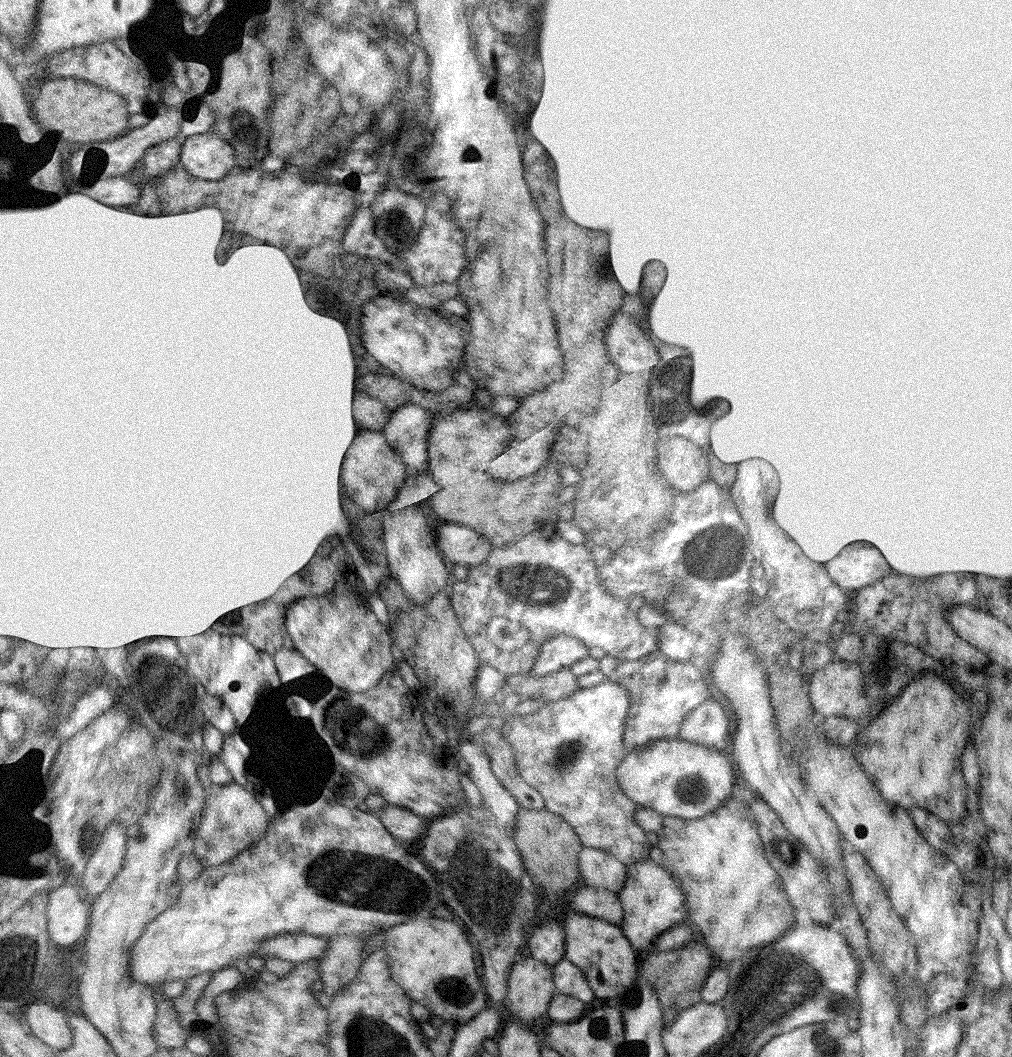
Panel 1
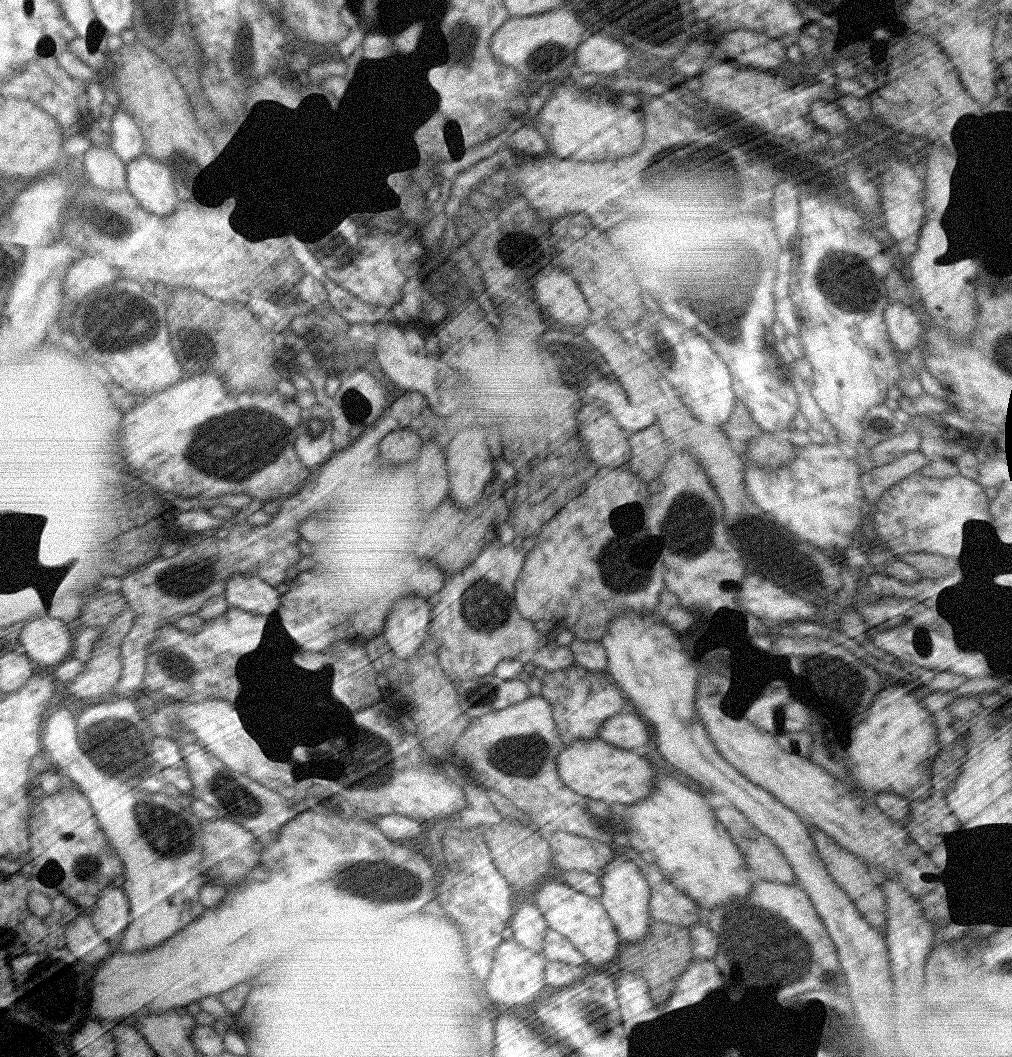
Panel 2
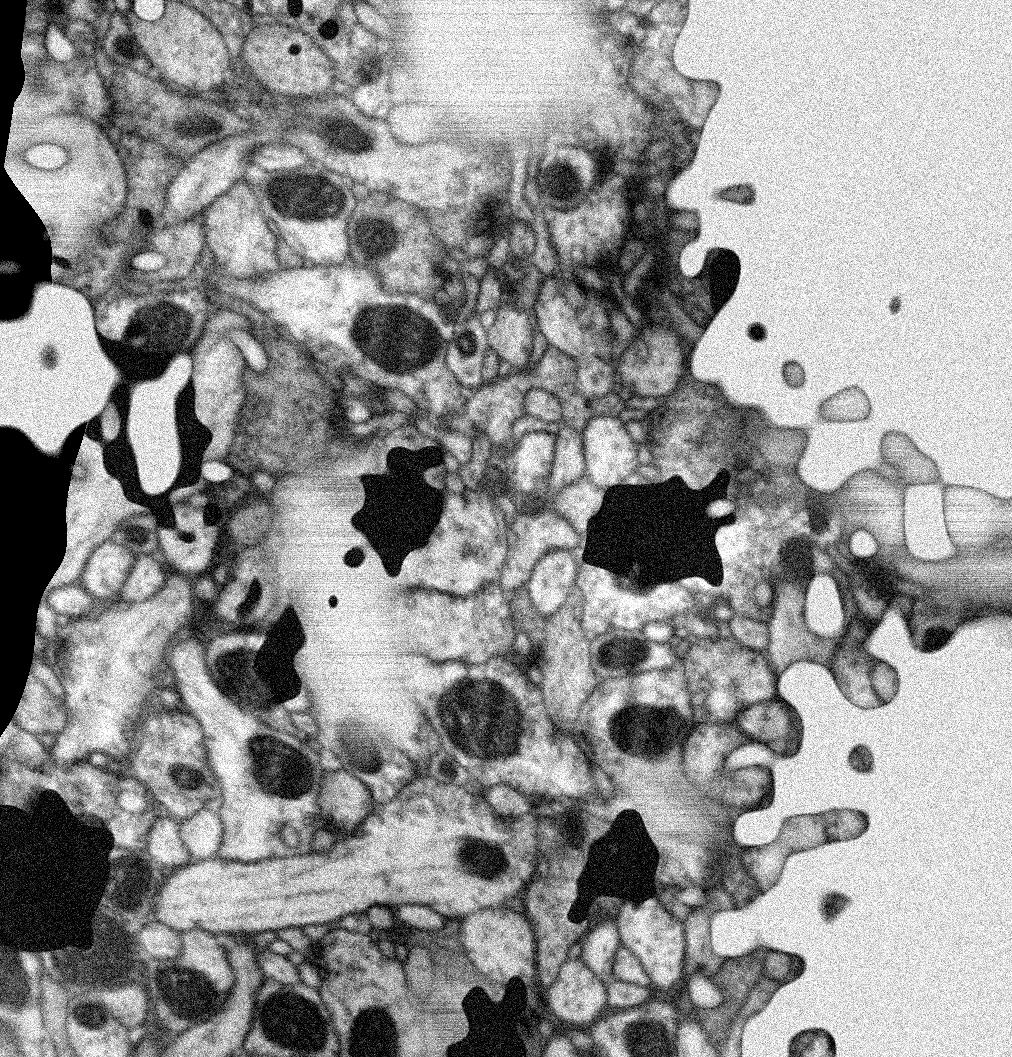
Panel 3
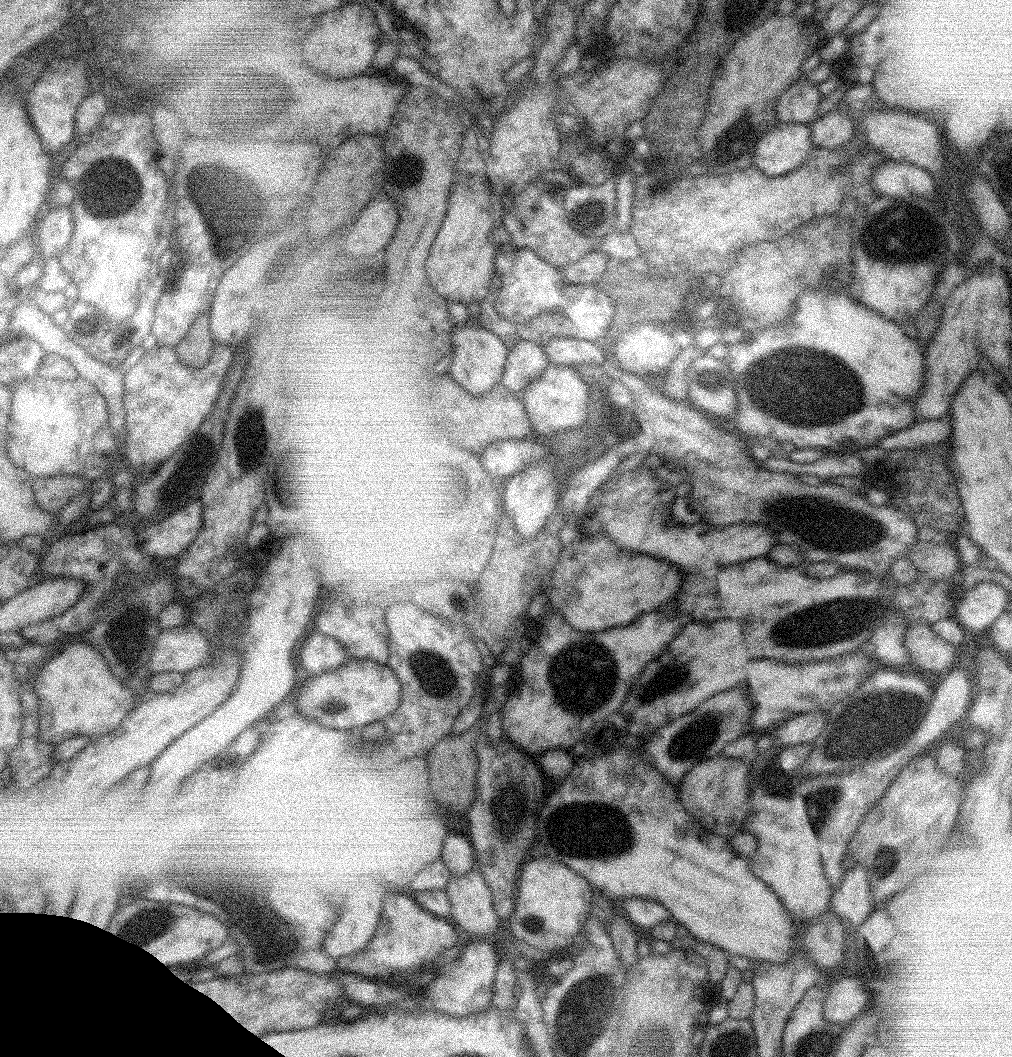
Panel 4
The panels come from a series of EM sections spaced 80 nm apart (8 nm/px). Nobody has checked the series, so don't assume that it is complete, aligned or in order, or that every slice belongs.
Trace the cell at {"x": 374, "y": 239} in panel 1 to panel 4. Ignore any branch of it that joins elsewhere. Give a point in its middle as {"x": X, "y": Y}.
{"x": 620, "y": 247}

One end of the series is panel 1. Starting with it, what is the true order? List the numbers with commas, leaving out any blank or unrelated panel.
1, 4, 2, 3

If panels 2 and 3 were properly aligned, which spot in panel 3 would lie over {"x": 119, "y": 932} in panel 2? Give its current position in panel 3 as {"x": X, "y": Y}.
{"x": 211, "y": 845}

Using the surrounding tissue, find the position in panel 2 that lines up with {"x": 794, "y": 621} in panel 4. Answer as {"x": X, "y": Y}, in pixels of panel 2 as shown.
{"x": 196, "y": 664}

